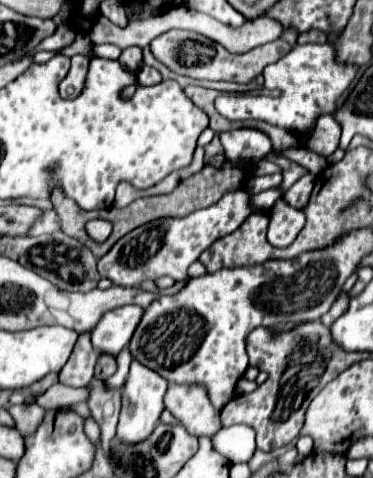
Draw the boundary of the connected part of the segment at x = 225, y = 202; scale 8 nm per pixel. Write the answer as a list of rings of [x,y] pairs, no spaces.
[[[243,185],[235,193],[225,193],[209,211],[195,211],[185,217],[163,217],[129,231],[111,247],[107,255],[97,261],[97,269],[101,277],[107,277],[115,285],[123,287],[139,285],[143,277],[153,281],[161,275],[171,275],[175,281],[181,281],[187,277],[189,265],[197,261],[199,255],[209,249],[209,245],[239,229],[241,223],[253,213],[259,213],[259,209],[253,209],[247,185]]]

